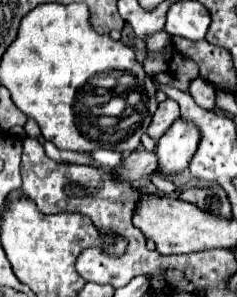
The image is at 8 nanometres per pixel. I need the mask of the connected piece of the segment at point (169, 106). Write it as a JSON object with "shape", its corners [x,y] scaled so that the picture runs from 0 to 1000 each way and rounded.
{"shape":[[[700,333],[700,340],[667,347],[667,367],[658,367],[658,380],[650,380],[650,394],[641,394],[641,414],[633,414],[633,428],[624,428],[624,455],[667,475],[667,461],[675,461],[692,441],[709,441],[709,428],[717,428],[751,394],[759,394],[759,380],[751,380],[743,340]]]}

